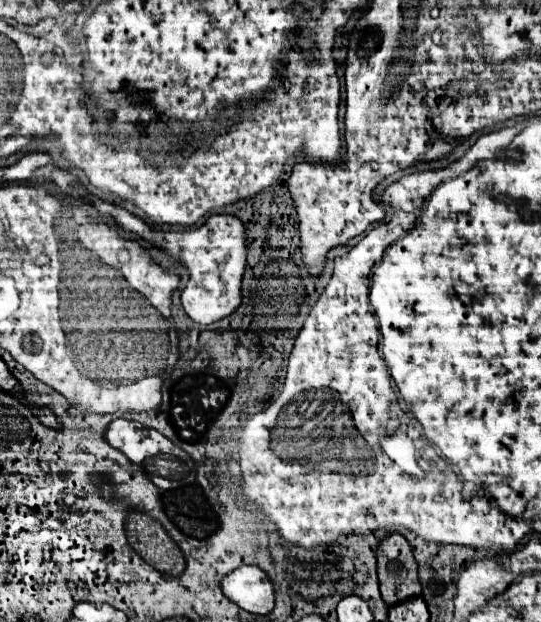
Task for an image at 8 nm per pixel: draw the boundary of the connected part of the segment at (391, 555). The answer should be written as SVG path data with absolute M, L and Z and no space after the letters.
M391 535L381 541L377 551L377 573L381 597L387 605L395 605L421 595L417 563L405 537Z

